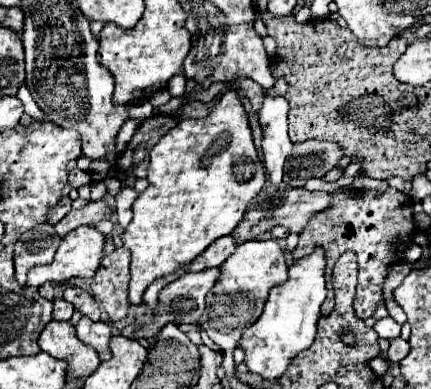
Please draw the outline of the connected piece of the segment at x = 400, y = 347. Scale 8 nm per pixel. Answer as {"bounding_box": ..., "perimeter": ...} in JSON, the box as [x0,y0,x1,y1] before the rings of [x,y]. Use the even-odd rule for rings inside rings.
{"bounding_box":[386,338,410,364],"perimeter":[[[396,338],[394,342],[390,342],[390,348],[388,348],[388,352],[386,352],[386,360],[392,362],[392,364],[396,364],[396,362],[400,362],[408,352],[410,352],[408,342],[402,340],[402,338]]]}

